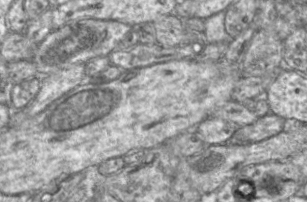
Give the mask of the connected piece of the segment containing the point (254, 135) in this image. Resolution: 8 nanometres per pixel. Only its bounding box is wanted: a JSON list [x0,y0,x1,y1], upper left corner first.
[229,113,286,144]

